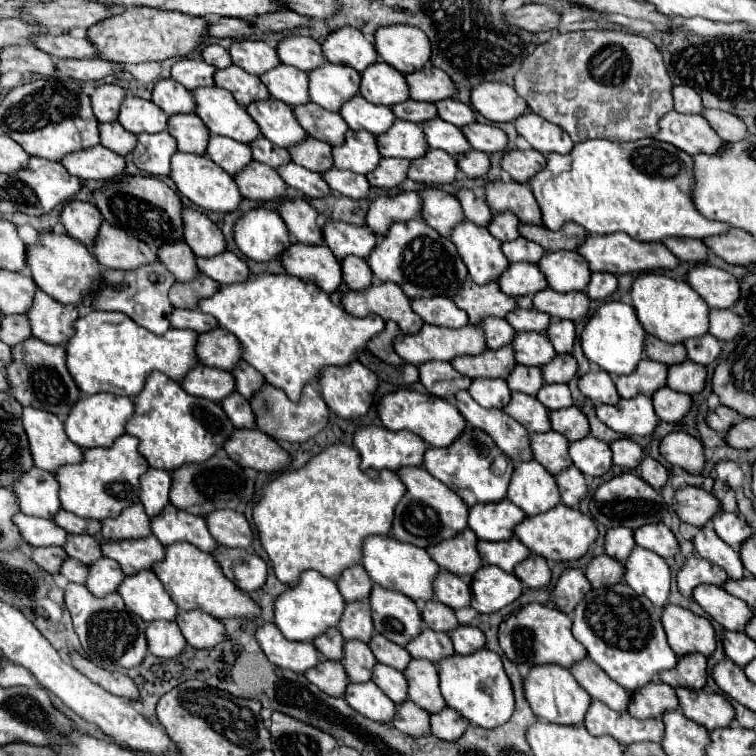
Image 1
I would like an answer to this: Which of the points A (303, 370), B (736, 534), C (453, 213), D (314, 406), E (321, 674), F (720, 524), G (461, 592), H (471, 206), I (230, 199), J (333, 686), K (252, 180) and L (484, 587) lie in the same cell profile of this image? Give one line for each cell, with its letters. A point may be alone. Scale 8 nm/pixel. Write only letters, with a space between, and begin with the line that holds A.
A
B F
C
D
E J
G
H
I
K
L

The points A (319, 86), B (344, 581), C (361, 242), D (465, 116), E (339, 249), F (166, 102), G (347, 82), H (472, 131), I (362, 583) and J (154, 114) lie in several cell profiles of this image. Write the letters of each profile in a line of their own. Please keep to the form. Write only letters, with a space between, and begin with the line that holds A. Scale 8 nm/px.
A G
B I
C E
D
F
H
J

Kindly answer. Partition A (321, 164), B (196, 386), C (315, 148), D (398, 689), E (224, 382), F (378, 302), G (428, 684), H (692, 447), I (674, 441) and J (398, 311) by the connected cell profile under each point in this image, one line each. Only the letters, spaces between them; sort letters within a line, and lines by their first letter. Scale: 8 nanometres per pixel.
A C
B E
D
F J
G
H I

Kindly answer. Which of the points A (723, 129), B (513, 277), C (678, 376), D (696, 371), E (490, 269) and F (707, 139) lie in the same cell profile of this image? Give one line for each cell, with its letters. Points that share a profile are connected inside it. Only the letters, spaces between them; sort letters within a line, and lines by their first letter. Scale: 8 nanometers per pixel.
A
B
C D
E
F

